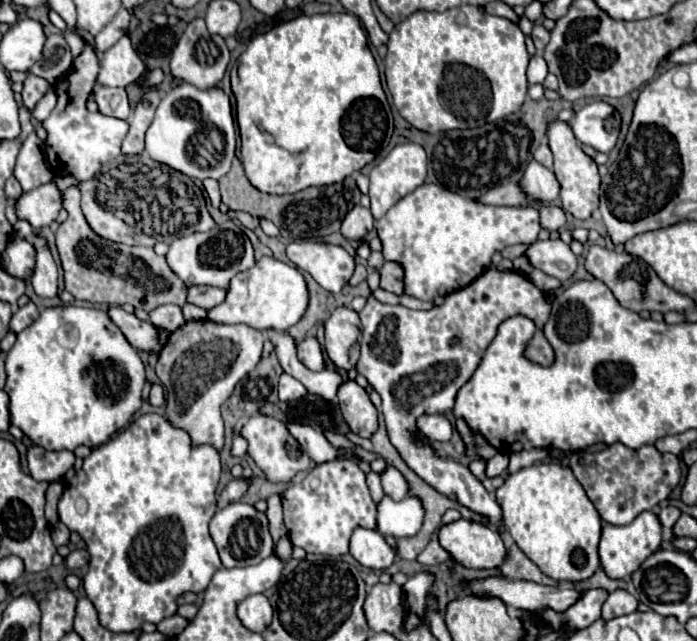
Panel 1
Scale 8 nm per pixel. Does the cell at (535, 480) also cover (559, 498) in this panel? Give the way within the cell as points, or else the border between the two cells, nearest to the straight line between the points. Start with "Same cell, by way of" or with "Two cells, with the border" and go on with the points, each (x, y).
Same cell, by way of (547, 490)

